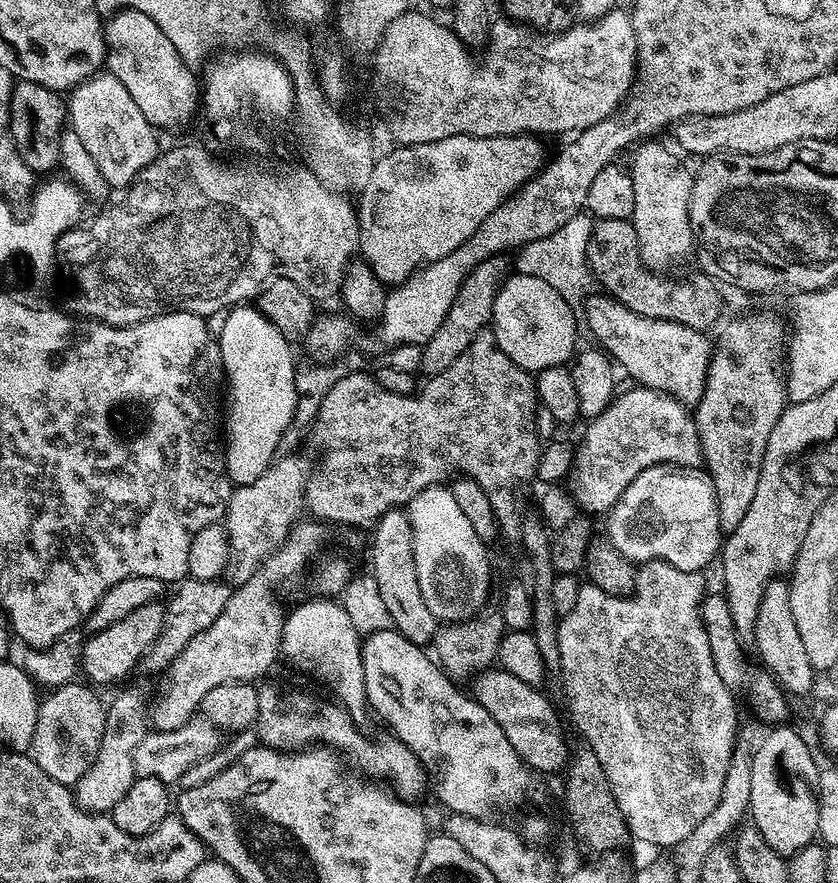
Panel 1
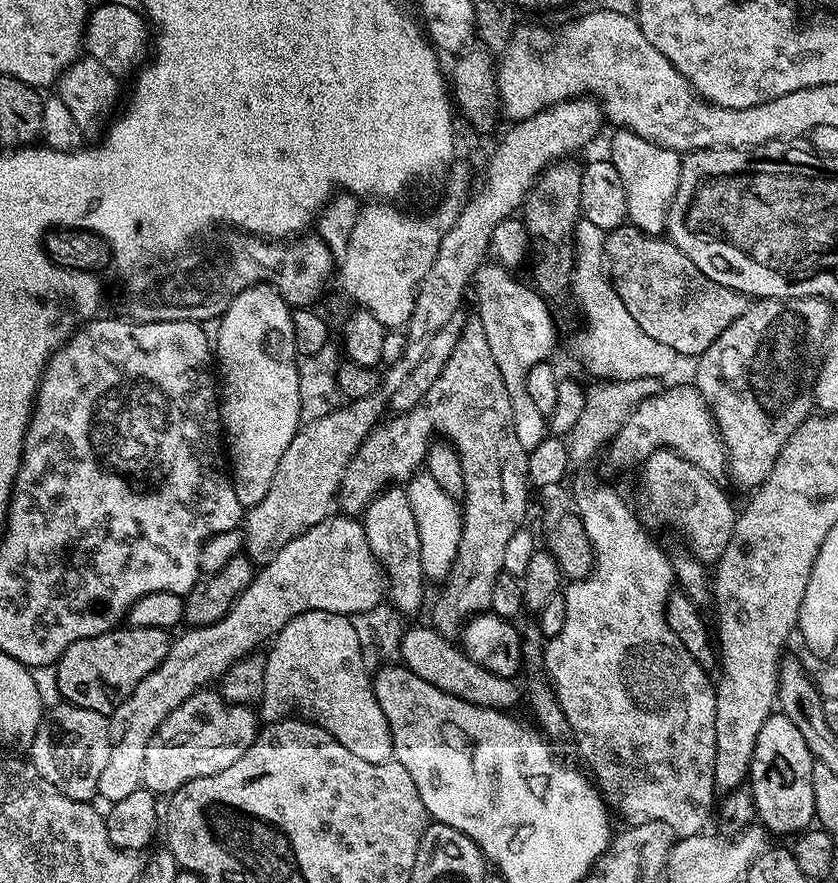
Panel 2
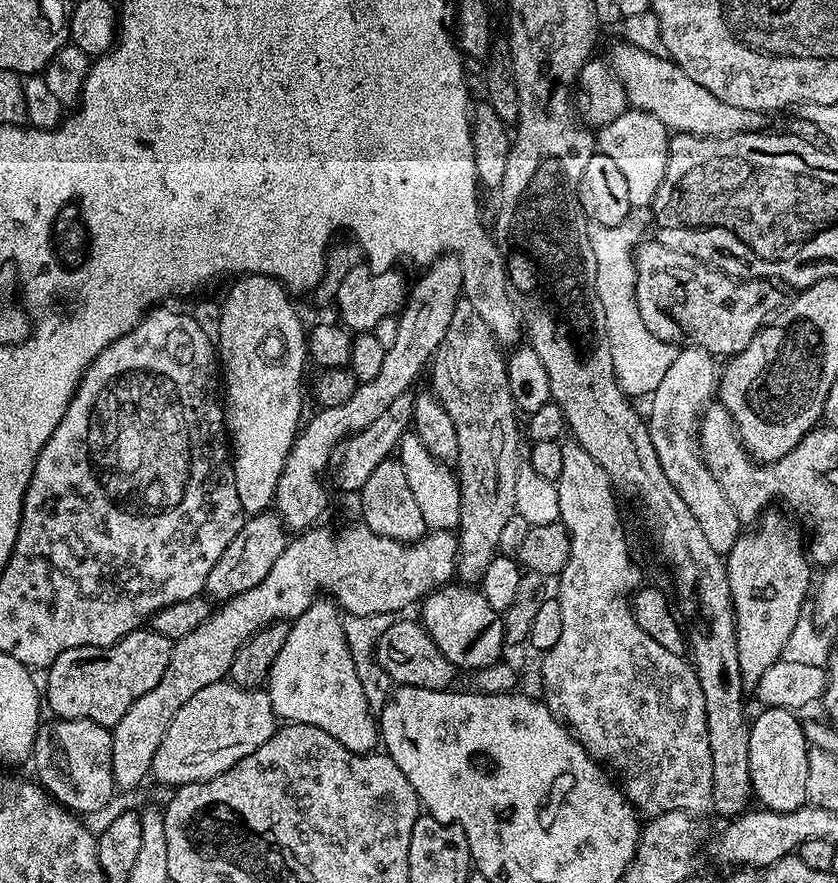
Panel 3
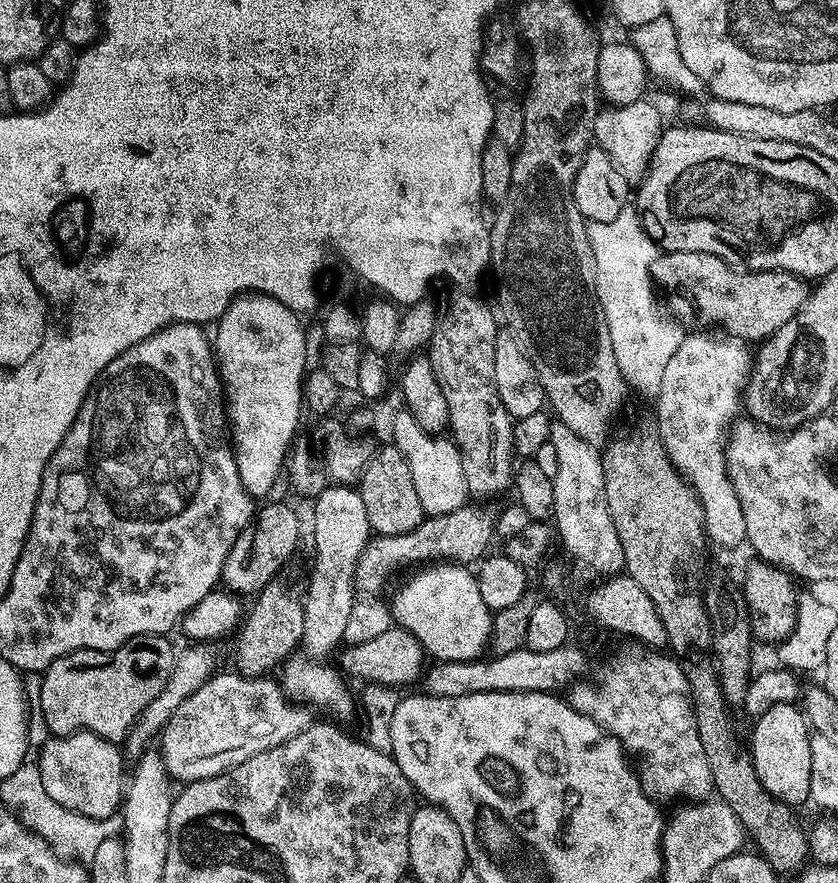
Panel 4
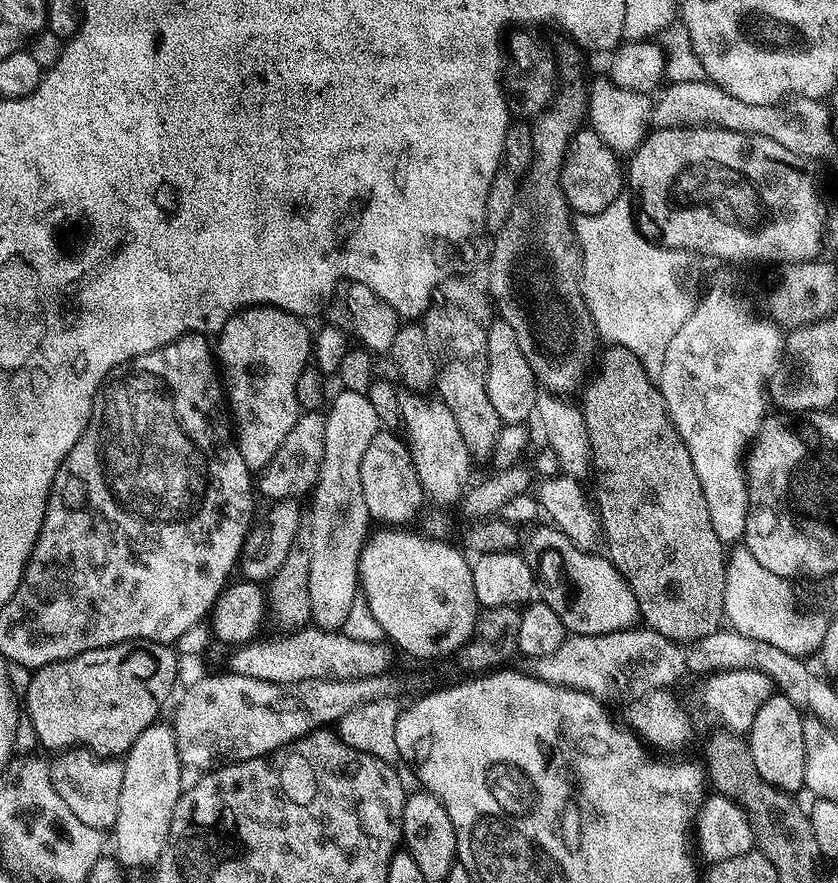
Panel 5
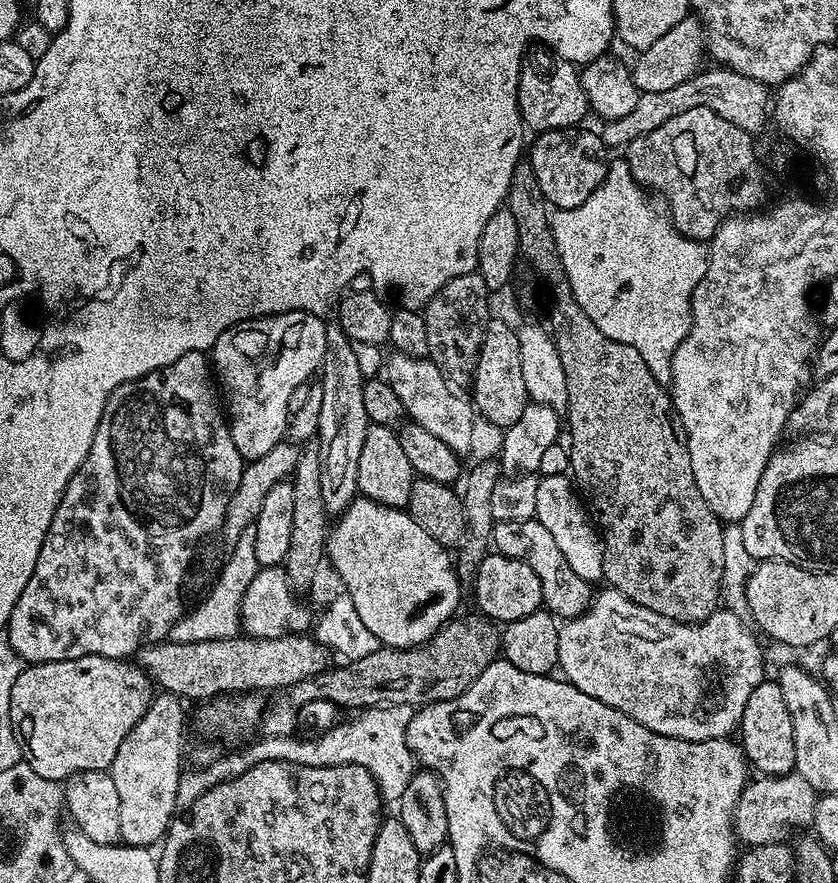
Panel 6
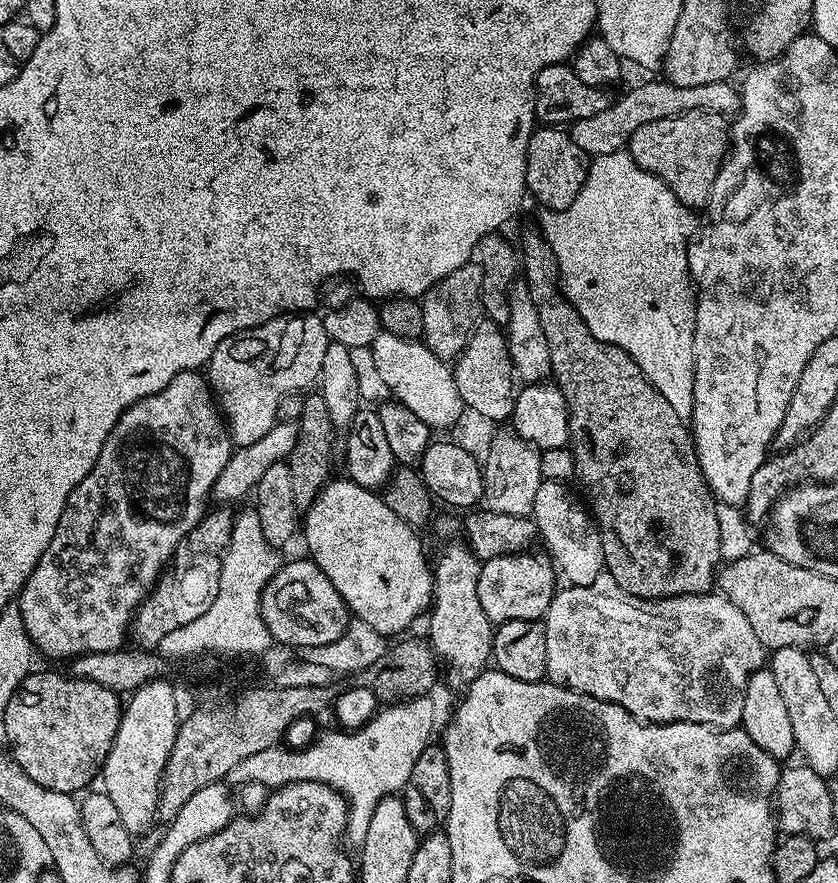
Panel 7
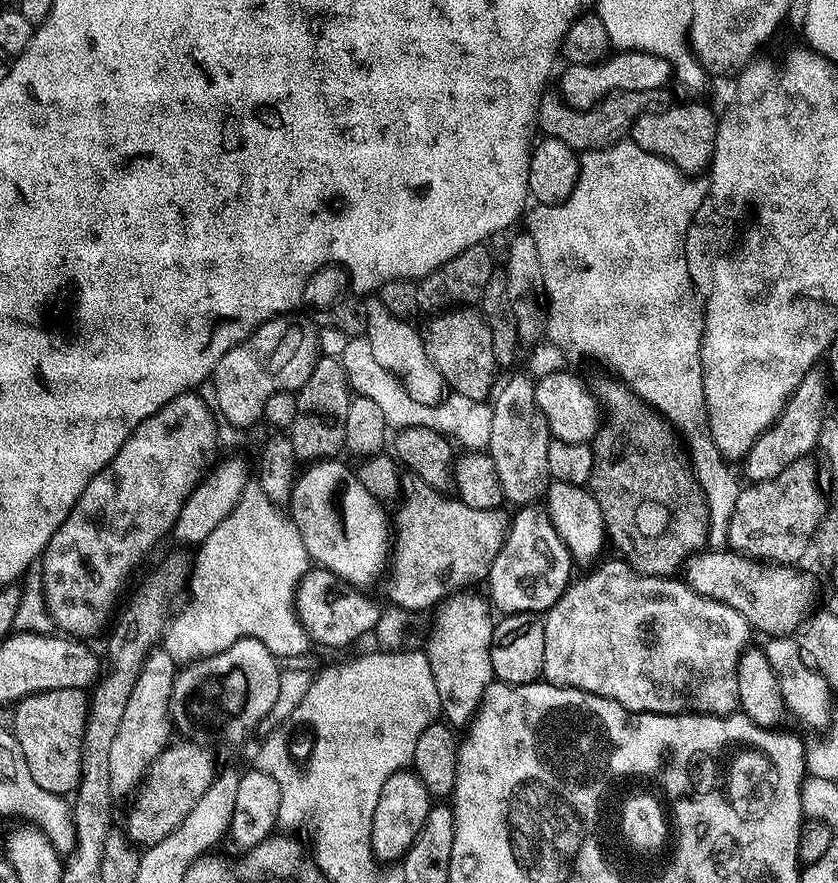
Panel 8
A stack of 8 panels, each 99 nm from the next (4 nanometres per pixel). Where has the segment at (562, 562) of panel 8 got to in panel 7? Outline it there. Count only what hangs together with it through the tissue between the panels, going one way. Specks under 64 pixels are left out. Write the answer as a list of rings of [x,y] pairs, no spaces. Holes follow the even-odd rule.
[[[509,554],[483,561],[478,574],[478,602],[486,610],[486,618],[499,626],[515,620],[540,620],[548,612],[552,597],[558,591],[558,572],[552,557]]]

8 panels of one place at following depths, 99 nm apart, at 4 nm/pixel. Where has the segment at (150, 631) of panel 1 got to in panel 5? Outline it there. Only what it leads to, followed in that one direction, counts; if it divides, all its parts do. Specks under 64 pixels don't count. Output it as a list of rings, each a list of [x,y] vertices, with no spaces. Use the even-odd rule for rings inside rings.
[[[129,642],[86,650],[69,660],[59,660],[35,669],[27,690],[22,694],[35,743],[55,750],[87,750],[101,758],[123,757],[130,746],[134,746],[138,734],[161,719],[160,711],[176,684],[176,660],[178,653],[175,647]]]

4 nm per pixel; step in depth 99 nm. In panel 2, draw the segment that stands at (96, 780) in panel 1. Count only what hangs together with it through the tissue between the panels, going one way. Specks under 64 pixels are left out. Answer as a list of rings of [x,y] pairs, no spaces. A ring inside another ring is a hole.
[[[330,514],[318,526],[310,526],[301,536],[296,536],[268,564],[263,565],[253,575],[250,586],[230,606],[222,619],[201,628],[189,627],[180,637],[173,639],[168,646],[168,653],[158,667],[125,698],[108,716],[110,730],[110,762],[106,762],[106,770],[102,770],[102,778],[98,778],[98,796],[109,805],[122,802],[141,788],[142,766],[145,761],[146,746],[158,730],[164,719],[182,702],[196,692],[207,689],[211,682],[219,681],[226,669],[244,656],[255,653],[259,644],[267,645],[296,615],[306,611],[328,611],[349,618],[359,617],[365,612],[381,607],[386,596],[386,577],[384,570],[374,558],[370,550],[370,542],[366,542],[366,530],[363,523],[352,514]]]

